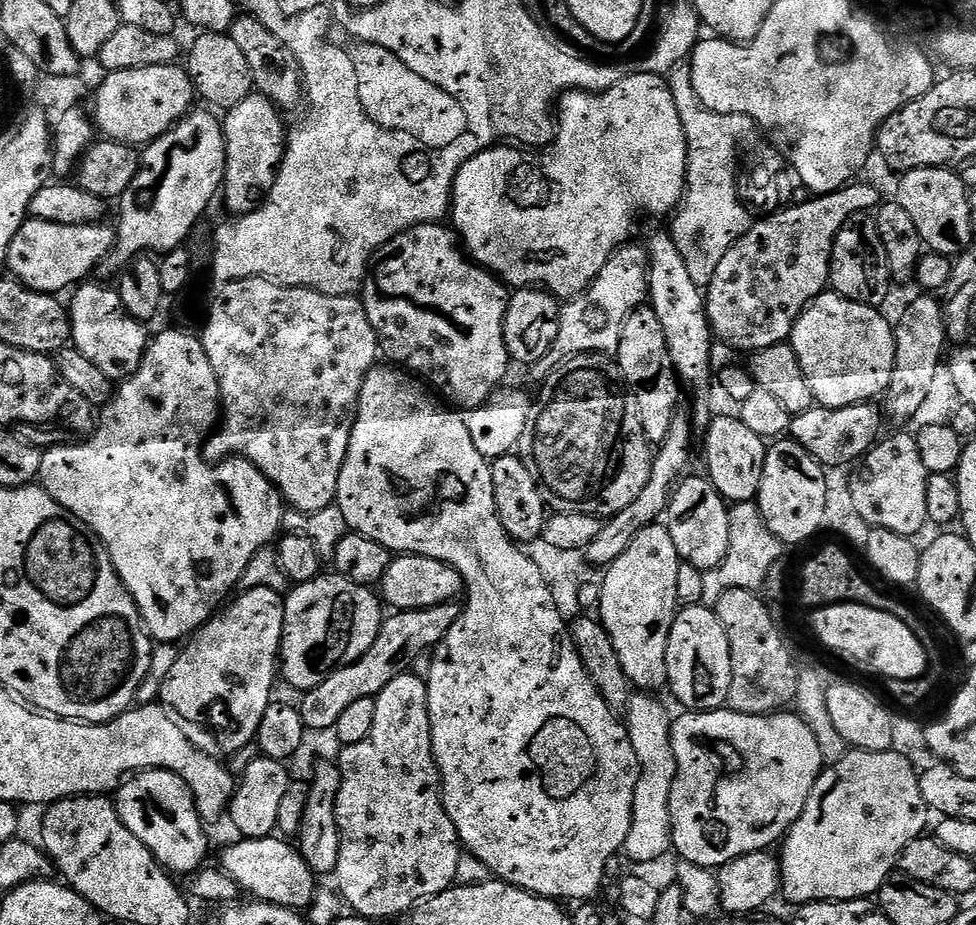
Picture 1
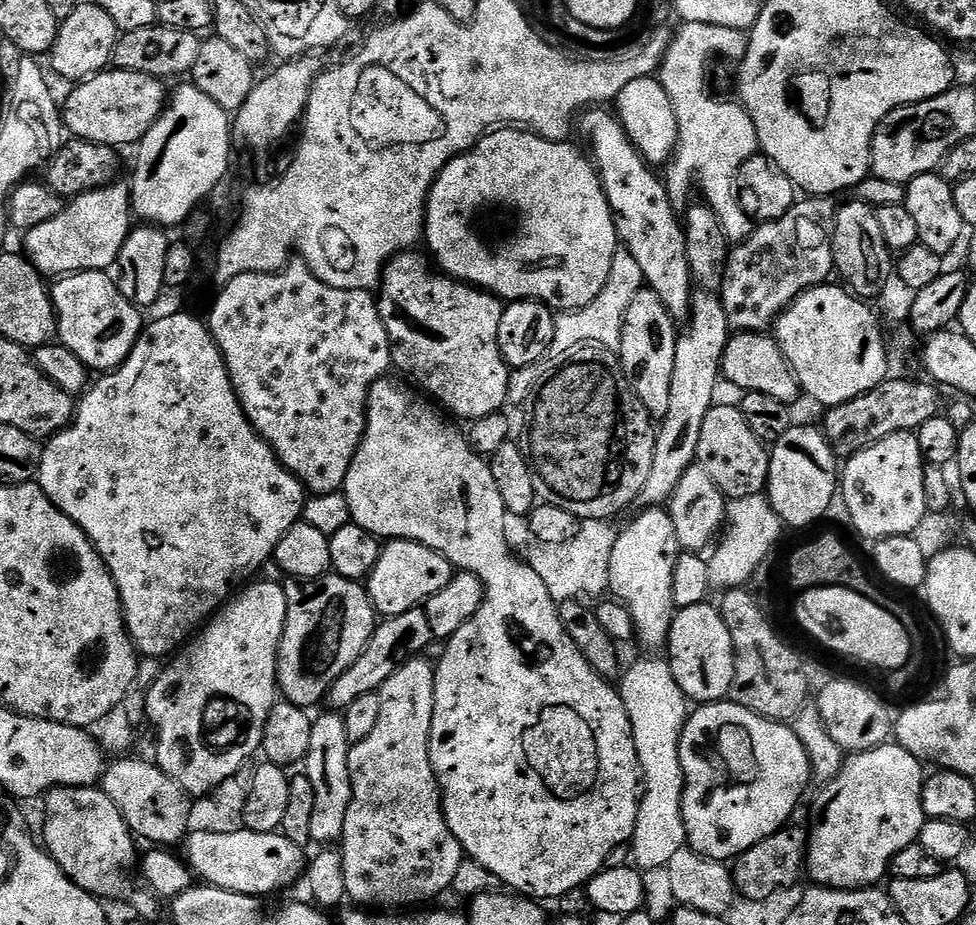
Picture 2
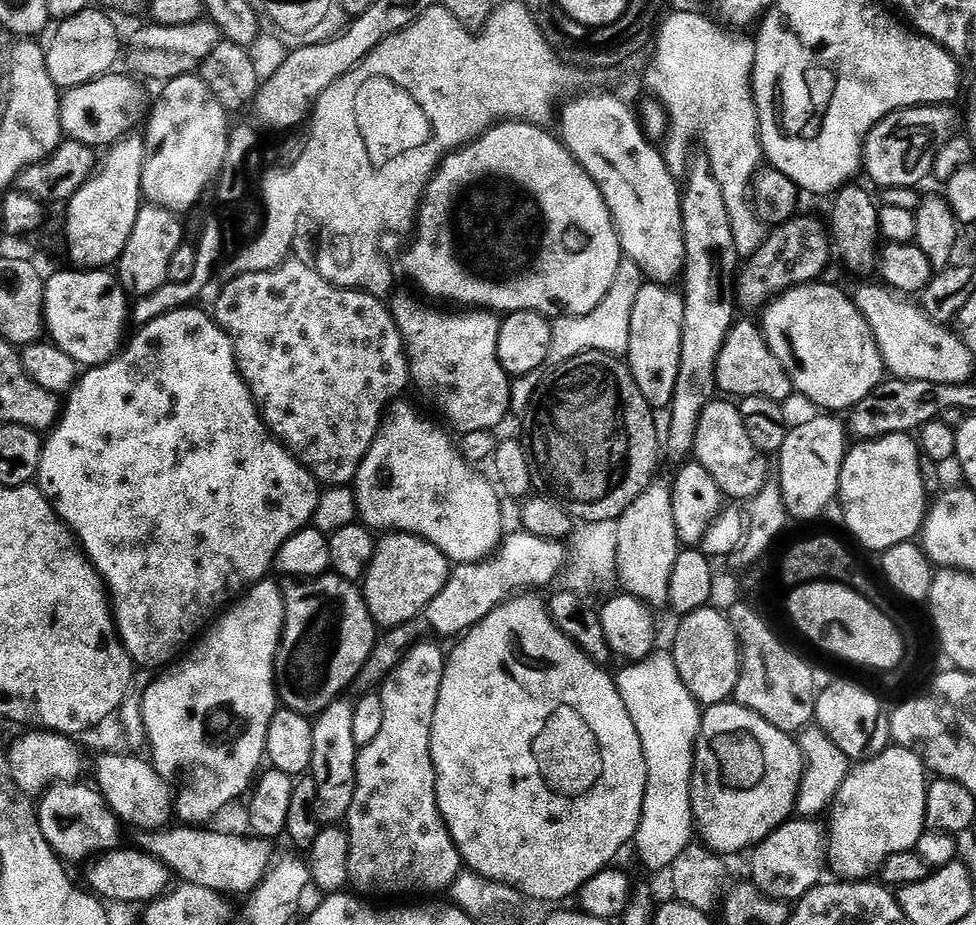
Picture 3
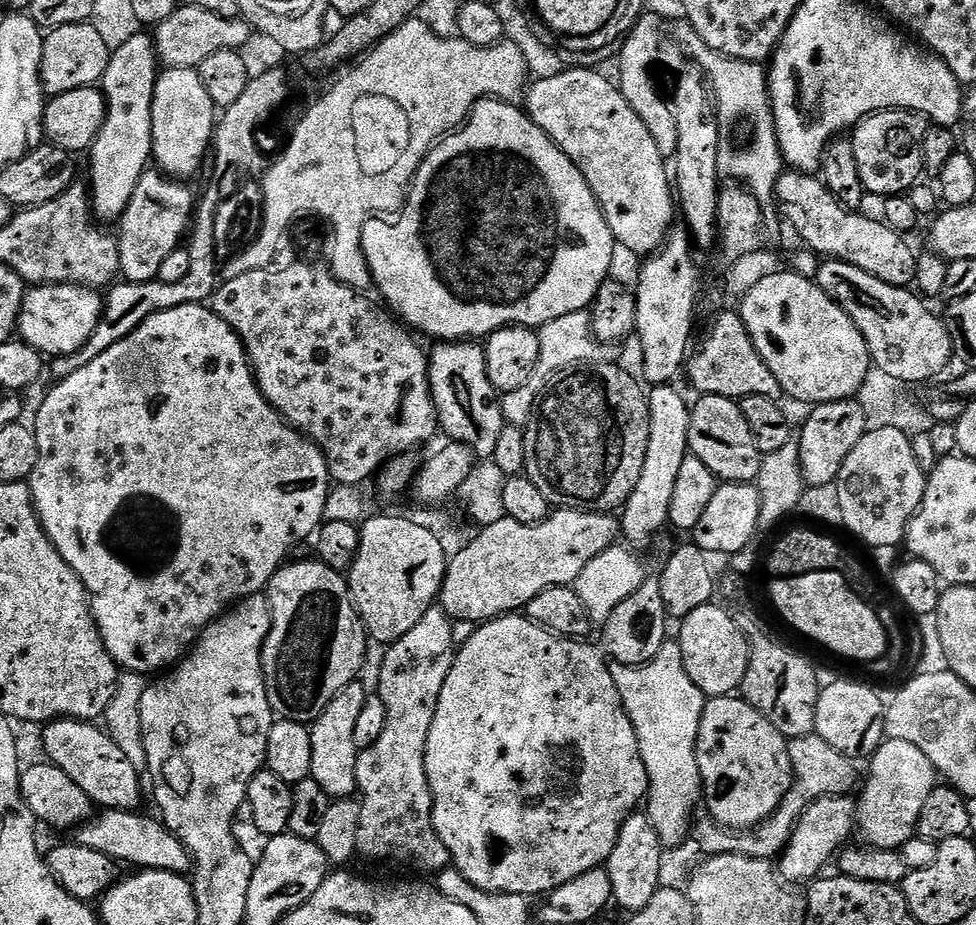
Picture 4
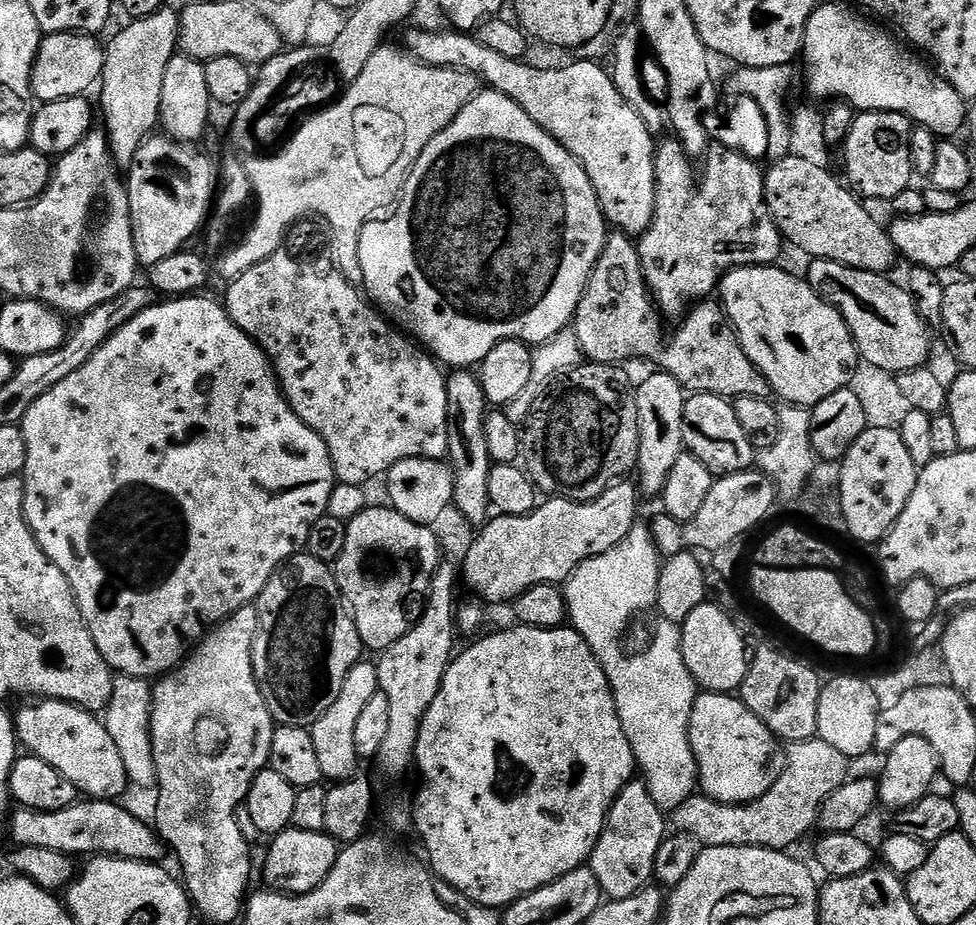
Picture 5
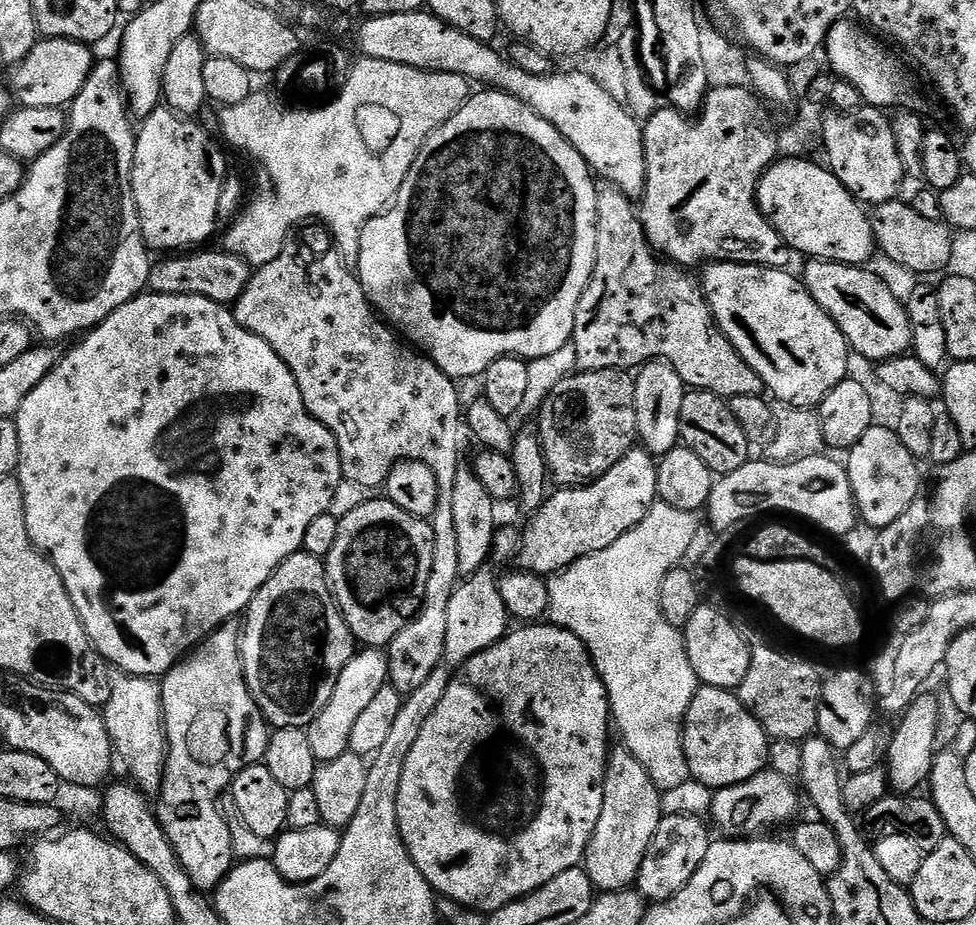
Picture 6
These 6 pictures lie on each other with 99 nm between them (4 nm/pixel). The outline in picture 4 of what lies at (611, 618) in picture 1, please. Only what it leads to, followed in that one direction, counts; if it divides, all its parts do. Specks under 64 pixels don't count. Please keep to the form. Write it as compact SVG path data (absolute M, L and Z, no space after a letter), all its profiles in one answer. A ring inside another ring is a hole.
M656 386L647 393L648 409L650 410L650 446L646 446L646 463L642 466L642 475L638 478L638 486L625 502L622 515L619 517L622 536L633 549L641 550L668 524L670 502L674 499L674 481L678 479L678 469L690 454L688 451L688 427L690 426L690 404L684 401L680 392L675 392L672 386Z

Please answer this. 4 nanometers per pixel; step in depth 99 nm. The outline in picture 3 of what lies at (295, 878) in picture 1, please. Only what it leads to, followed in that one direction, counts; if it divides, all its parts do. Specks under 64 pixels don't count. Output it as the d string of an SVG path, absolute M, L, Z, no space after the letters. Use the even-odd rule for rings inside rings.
M176 826L180 828L165 827L163 830L148 830L138 842L139 847L151 856L157 856L167 866L173 877L179 878L183 883L202 886L206 890L214 890L221 894L228 892L241 892L247 894L260 884L260 879L268 872L274 859L274 853L267 839L251 838L243 840L240 836L227 836L224 832L207 832L204 826Z

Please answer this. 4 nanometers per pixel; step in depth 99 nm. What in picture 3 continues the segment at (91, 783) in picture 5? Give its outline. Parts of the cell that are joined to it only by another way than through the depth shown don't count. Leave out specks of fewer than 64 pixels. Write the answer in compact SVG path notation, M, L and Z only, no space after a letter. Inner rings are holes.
M100 754L96 760L95 787L104 800L125 825L133 824L139 830L160 830L173 819L174 793L168 783L159 776L147 759L139 760L139 755Z

